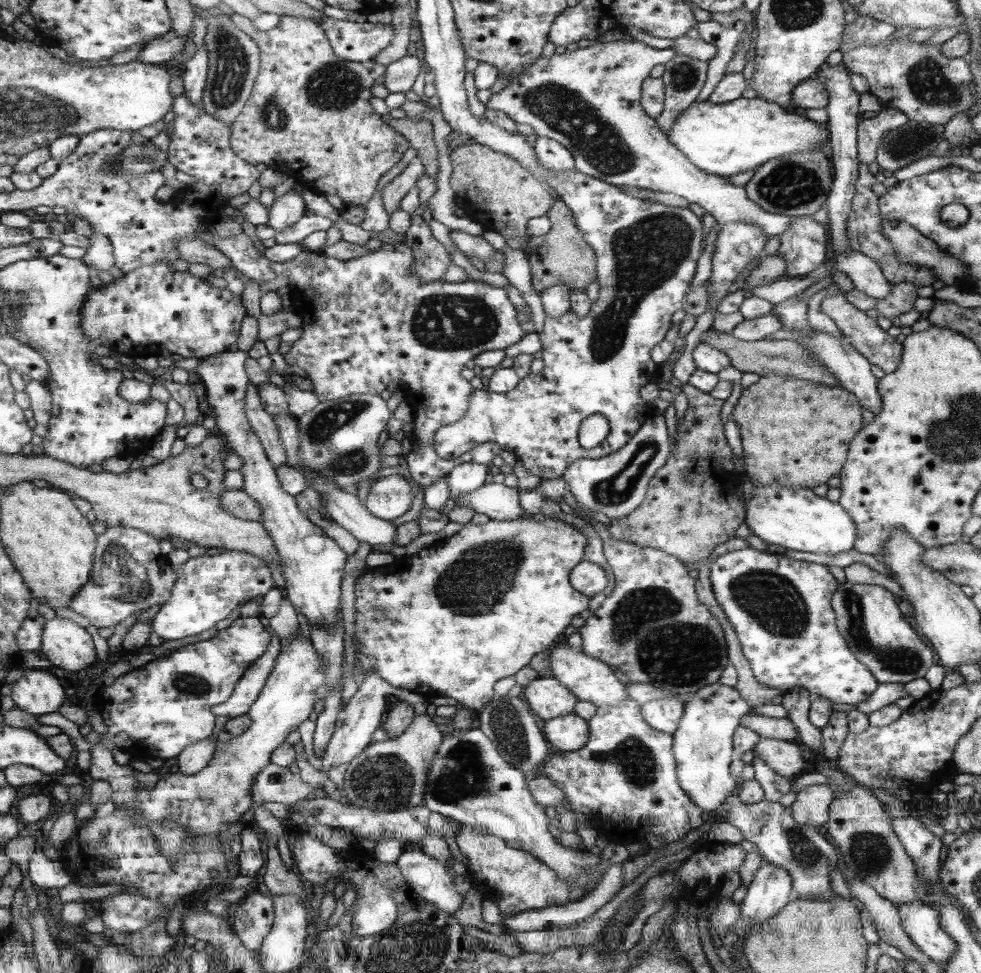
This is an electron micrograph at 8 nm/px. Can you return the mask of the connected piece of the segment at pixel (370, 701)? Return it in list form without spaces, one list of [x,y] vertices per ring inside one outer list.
[[[373,668],[369,669],[364,682],[358,686],[358,692],[354,693],[350,702],[342,710],[344,723],[342,726],[335,727],[330,742],[321,756],[322,772],[326,773],[341,764],[348,766],[356,756],[374,741],[373,734],[382,724],[382,714],[386,712],[386,700],[390,695],[396,696],[396,700],[399,700],[402,696],[400,690],[390,687],[388,683],[382,681],[382,678],[375,673]]]

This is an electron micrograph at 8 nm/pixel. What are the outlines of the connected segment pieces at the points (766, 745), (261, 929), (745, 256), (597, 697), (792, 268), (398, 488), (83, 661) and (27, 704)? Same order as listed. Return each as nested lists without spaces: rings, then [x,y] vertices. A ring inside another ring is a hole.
[[[761,738],[752,752],[758,755],[780,776],[795,779],[804,771],[804,757],[799,742]]]
[[[250,892],[238,902],[232,924],[242,944],[250,950],[259,950],[276,920],[275,897]]]
[[[729,222],[721,225],[721,229],[715,240],[715,251],[713,252],[713,269],[711,277],[708,281],[711,282],[714,295],[708,298],[707,310],[712,308],[714,314],[717,312],[717,306],[728,296],[727,289],[735,280],[735,278],[744,270],[746,265],[757,256],[764,256],[763,248],[768,238],[765,237],[764,227],[756,226],[753,222]]]
[[[557,643],[550,650],[549,657],[553,678],[564,684],[582,701],[593,702],[598,708],[614,706],[629,698],[626,686],[618,680],[614,669],[598,658],[590,658],[585,651],[572,651],[566,644]]]
[[[812,216],[792,217],[789,229],[779,237],[778,254],[785,260],[787,269],[784,277],[799,277],[814,272],[826,260],[826,244],[828,244],[828,229],[826,224],[816,222]]]
[[[406,475],[383,476],[372,483],[365,507],[378,518],[394,521],[410,510],[414,496]]]
[[[56,616],[53,620],[45,620],[41,638],[41,650],[54,666],[66,672],[80,672],[88,666],[95,665],[97,661],[95,645],[92,637],[85,628],[73,621]]]
[[[25,668],[22,678],[12,685],[11,697],[28,714],[52,714],[66,700],[60,680],[40,668]]]

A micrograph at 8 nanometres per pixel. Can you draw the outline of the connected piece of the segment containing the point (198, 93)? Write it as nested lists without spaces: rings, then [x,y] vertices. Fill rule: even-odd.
[[[204,44],[200,49],[197,48],[194,56],[185,63],[184,74],[182,74],[186,91],[185,96],[196,107],[201,107],[202,92],[206,87],[209,70],[208,57],[208,51]]]

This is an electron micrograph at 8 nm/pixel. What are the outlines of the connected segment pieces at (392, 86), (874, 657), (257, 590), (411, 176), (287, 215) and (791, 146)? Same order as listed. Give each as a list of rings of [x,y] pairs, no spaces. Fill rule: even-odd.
[[[406,55],[387,67],[386,76],[380,83],[383,82],[390,93],[406,93],[413,87],[420,70],[420,60]]]
[[[846,580],[838,586],[837,593],[833,595],[832,606],[837,619],[838,631],[846,638],[852,652],[857,655],[876,676],[878,682],[902,683],[904,685],[916,678],[925,678],[926,670],[934,666],[934,652],[924,640],[916,634],[916,630],[904,620],[902,612],[898,610],[896,596],[882,586],[876,584],[851,584]]]
[[[230,550],[216,554],[216,556],[198,556],[197,558],[190,558],[184,564],[175,565],[175,570],[178,574],[178,581],[173,587],[173,593],[169,601],[166,601],[161,606],[160,611],[153,617],[152,631],[156,636],[164,638],[164,640],[180,640],[186,636],[194,636],[216,627],[216,624],[224,618],[230,616],[230,612],[242,604],[246,604],[252,596],[264,596],[266,592],[274,586],[272,580],[272,573],[270,568],[266,565],[264,559],[257,558],[256,555],[247,554],[246,552]]]
[[[414,159],[382,189],[382,202],[388,215],[400,211],[400,201],[416,187],[417,180],[424,174],[425,166],[420,160]]]
[[[292,189],[282,197],[276,197],[274,204],[268,207],[268,223],[275,232],[283,232],[294,227],[298,220],[305,214],[305,199]]]
[[[738,98],[733,102],[690,105],[670,127],[669,142],[696,166],[710,174],[732,176],[790,154],[808,153],[828,145],[829,128],[797,111],[782,110],[764,98]]]

